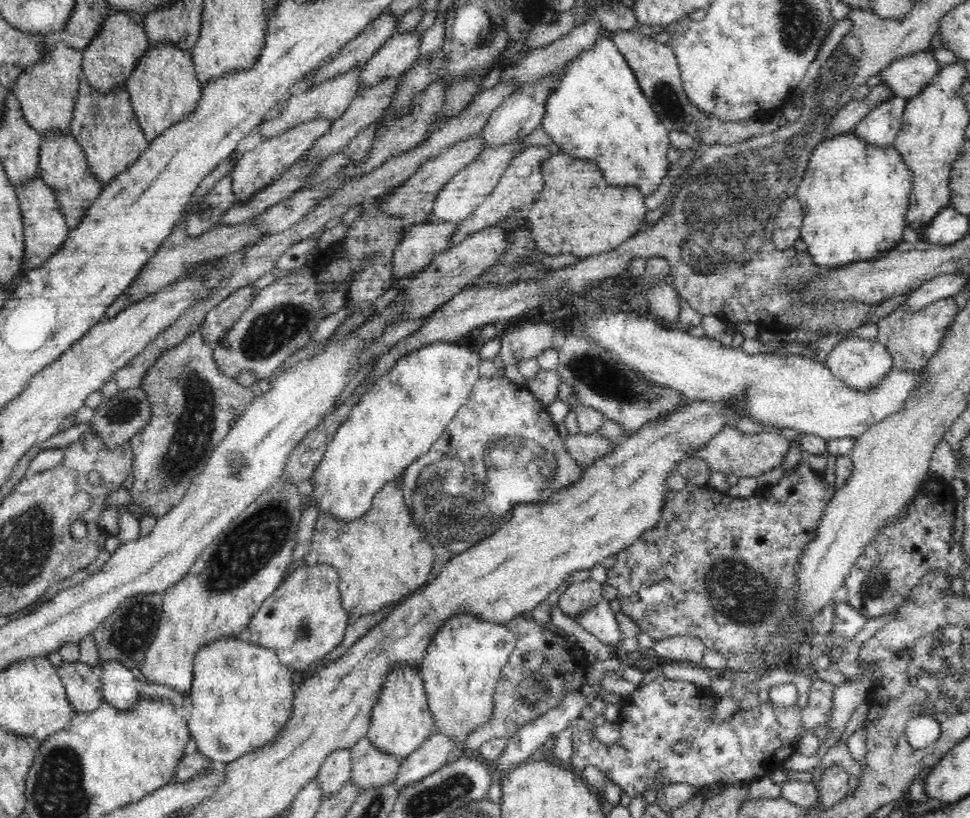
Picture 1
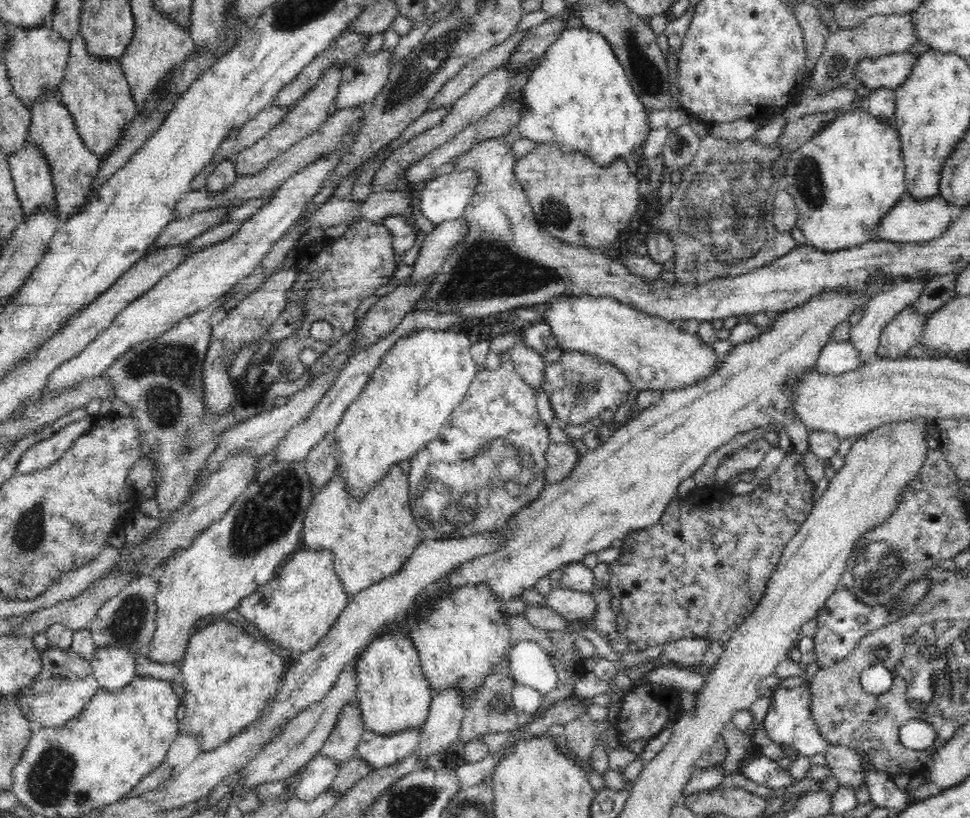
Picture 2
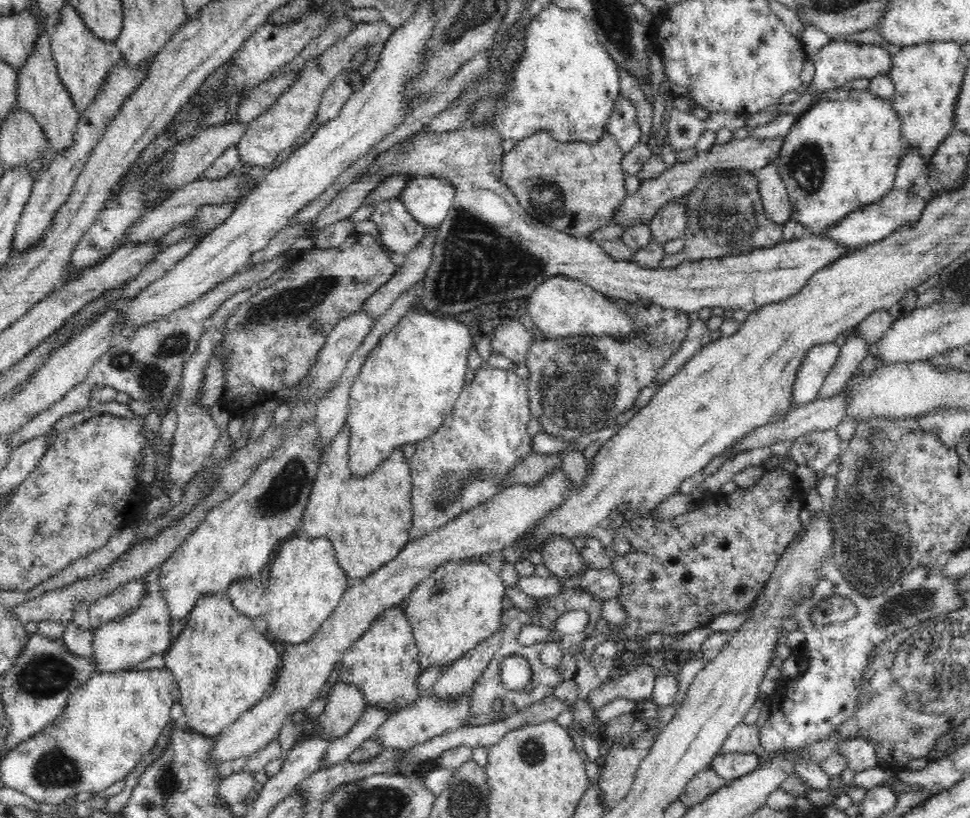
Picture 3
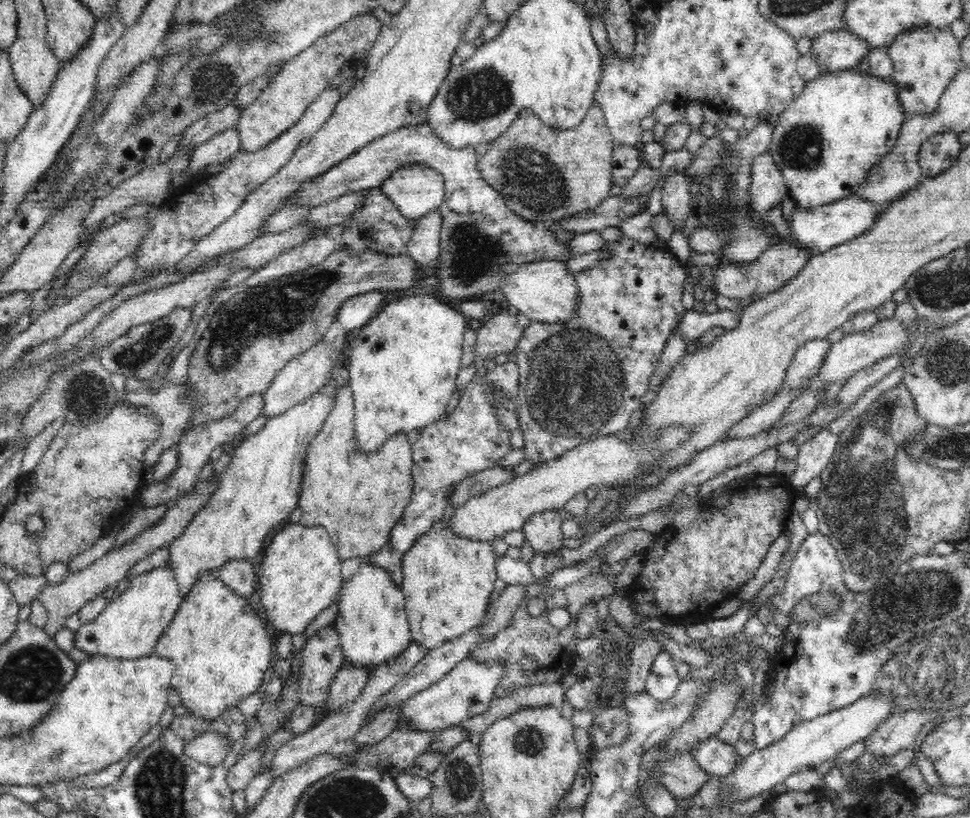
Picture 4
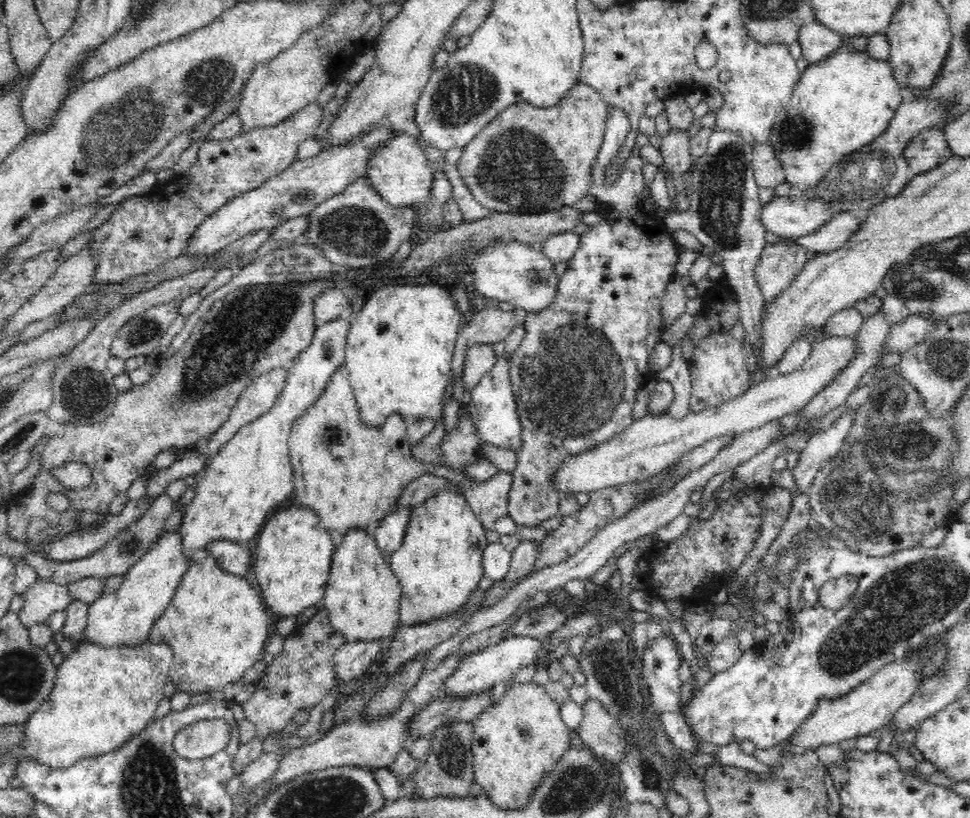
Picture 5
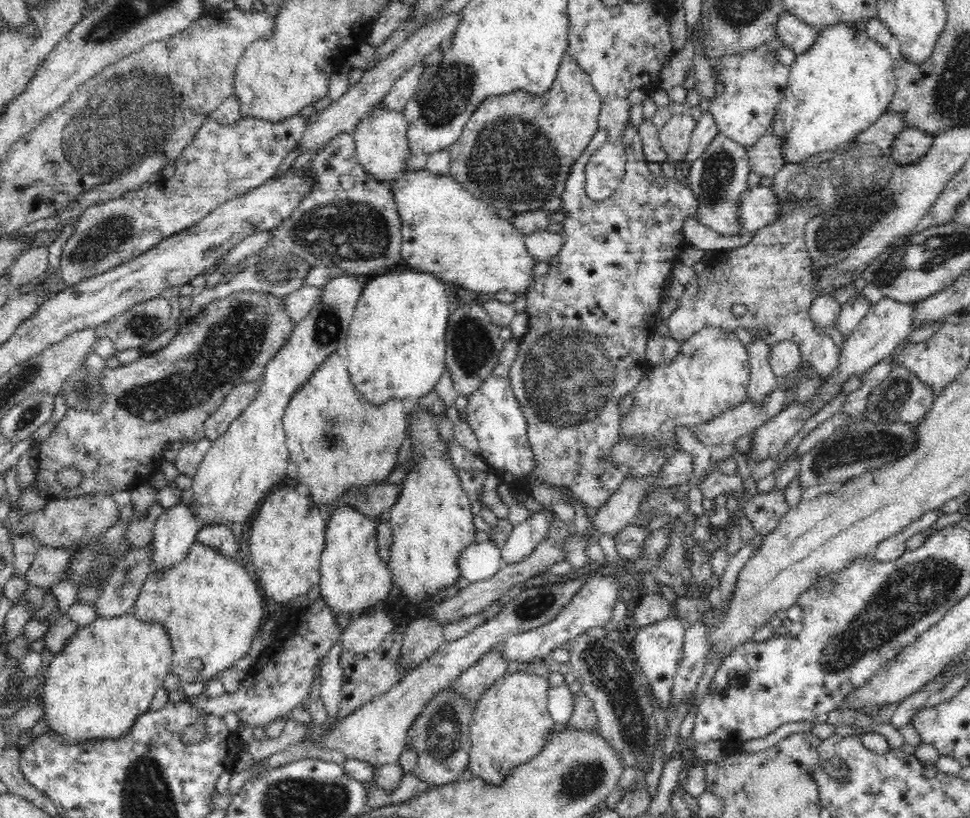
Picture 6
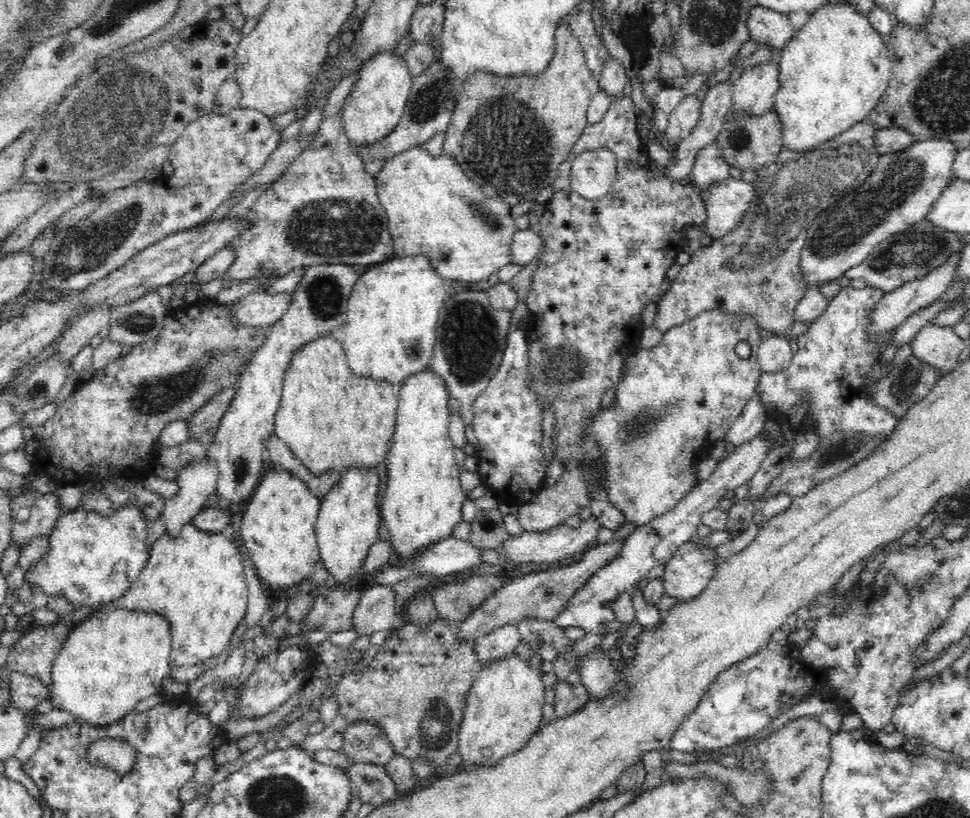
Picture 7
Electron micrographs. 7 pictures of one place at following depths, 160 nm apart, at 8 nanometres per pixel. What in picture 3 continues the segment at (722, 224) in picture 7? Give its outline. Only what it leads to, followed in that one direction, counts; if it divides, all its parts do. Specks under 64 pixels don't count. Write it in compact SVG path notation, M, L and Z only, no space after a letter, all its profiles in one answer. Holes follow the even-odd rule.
M892 189L887 195L882 196L879 201L867 204L861 209L850 211L841 221L828 227L825 234L822 233L821 236L826 236L838 244L856 248L863 247L868 243L885 239L900 225L913 225L921 215L925 202L923 197L913 192Z

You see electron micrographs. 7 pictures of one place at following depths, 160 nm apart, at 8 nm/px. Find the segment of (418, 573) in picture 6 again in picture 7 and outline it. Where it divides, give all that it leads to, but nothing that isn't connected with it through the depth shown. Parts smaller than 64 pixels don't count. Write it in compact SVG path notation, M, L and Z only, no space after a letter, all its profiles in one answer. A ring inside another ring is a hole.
M432 368L408 375L400 384L394 434L384 460L388 480L382 498L382 517L400 563L414 562L422 548L452 538L452 530L463 521L461 509L468 496L461 488L460 466L448 435L449 396L444 379Z

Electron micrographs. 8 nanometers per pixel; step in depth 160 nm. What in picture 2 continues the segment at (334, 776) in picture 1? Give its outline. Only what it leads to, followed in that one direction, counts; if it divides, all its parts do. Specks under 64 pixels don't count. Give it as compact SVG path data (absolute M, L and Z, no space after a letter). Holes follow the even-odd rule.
M344 705L338 715L338 722L332 729L328 740L323 742L320 753L326 755L330 760L334 760L337 764L344 766L344 764L348 764L348 762L354 760L355 752L364 731L364 721L362 721L362 713L360 712L359 705Z

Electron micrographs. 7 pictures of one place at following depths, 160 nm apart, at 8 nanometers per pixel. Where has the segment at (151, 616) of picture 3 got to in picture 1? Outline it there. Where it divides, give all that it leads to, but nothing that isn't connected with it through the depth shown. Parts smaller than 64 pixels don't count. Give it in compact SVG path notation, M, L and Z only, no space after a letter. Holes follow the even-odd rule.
M116 658L99 660L96 672L101 680L103 698L114 707L125 711L132 708L138 699L168 698L180 710L184 695L168 684L142 683L134 677L131 669L122 665Z

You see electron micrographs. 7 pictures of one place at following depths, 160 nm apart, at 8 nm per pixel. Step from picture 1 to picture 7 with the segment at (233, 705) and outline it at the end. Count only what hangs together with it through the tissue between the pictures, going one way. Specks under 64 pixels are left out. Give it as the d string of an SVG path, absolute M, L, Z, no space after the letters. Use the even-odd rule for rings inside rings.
M193 523L184 524L178 538L164 532L160 540L152 546L146 567L138 576L138 580L116 600L101 604L93 612L92 617L114 611L127 609L130 611L156 612L164 616L169 623L172 635L172 666L192 666L218 656L230 642L232 633L240 622L244 621L248 612L249 584L245 577L241 550L235 542L229 540L227 533L208 533L197 528Z

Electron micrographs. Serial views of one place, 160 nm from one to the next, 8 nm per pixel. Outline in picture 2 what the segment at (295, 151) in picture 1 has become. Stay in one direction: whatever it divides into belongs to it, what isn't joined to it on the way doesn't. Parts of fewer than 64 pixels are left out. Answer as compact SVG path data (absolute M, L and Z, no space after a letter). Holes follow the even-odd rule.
M332 68L326 70L321 82L314 89L310 89L303 97L294 102L287 112L287 115L273 126L270 134L260 138L254 146L250 146L240 151L235 161L237 175L253 175L264 170L268 164L277 159L284 151L289 150L300 140L307 138L310 134L318 131L322 123L329 117L328 108L335 100L336 93L341 82L341 68Z

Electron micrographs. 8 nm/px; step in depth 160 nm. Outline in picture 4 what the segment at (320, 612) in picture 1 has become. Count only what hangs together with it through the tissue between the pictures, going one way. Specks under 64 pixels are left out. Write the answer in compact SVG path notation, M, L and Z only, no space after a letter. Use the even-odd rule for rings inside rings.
M287 522L287 526L272 537L270 546L264 552L264 560L260 562L258 574L259 599L274 629L291 636L304 633L307 626L335 602L343 583L340 567L338 549L326 528ZM232 560L232 562L226 562L226 566L220 567L216 573L228 587L232 587L234 593L244 595L246 599L252 600L251 595L256 584L256 571L254 571L251 562L248 560Z

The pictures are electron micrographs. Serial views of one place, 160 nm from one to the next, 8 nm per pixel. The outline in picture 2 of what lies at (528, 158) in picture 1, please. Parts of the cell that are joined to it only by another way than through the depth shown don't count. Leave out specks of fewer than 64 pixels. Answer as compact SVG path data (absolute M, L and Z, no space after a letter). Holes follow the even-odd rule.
M463 218L437 224L425 235L421 247L417 247L414 270L403 284L420 285L425 279L432 278L444 264L450 251L454 251L453 248L458 243L463 243L466 233L467 222Z

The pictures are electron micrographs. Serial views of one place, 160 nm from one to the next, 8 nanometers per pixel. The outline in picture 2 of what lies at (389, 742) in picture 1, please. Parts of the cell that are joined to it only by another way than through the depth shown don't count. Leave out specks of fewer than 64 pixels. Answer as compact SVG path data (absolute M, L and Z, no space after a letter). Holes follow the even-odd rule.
M394 630L374 636L360 651L353 668L364 730L385 735L422 727L429 715L432 692L413 640Z

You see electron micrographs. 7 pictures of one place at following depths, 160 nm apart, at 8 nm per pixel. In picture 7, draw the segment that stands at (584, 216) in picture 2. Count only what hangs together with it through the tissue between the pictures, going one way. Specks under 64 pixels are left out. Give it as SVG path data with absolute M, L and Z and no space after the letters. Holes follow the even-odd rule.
M567 17L560 19L560 26L556 30L556 48L554 48L553 57L553 60L550 60L550 64L548 64L548 68L546 68L546 72L542 72L538 76L510 76L505 78L504 76L495 76L490 72L474 72L474 74L468 76L466 82L462 82L461 89L453 97L453 115L447 126L448 130L446 130L445 134L444 151L450 157L456 159L456 163L464 169L466 176L470 177L470 180L484 191L484 195L487 197L498 197L510 204L510 206L520 204L524 200L535 200L542 188L554 184L554 181L559 175L559 164L562 164L562 161L567 159L570 151L574 150L574 144L578 142L578 138L580 138L580 134L584 130L583 128L586 128L586 125L589 123L587 119L587 108L599 91L599 82L594 79L593 73L589 70L584 56L584 49L582 49L578 38L572 33Z

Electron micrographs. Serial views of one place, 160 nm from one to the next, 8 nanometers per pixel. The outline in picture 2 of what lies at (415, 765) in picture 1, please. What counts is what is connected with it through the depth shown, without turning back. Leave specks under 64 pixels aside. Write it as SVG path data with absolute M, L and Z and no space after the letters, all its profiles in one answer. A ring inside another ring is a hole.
M448 687L432 693L429 715L422 726L420 744L415 751L421 760L421 768L426 767L431 756L448 750L458 740L465 705L462 691L458 689Z

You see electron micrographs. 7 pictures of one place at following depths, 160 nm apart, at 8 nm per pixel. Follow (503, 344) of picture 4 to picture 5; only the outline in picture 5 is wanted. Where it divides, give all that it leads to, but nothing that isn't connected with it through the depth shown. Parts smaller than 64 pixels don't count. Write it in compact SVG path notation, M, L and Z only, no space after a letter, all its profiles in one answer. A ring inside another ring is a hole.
M497 306L478 312L468 322L468 326L458 332L451 362L451 374L456 374L456 376L461 374L465 352L470 344L494 344L505 340L514 326L516 326L516 320L512 311L504 311Z

